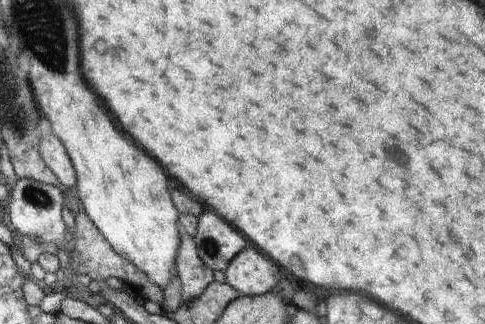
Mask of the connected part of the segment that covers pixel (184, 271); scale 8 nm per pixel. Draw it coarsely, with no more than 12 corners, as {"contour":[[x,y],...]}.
{"contour":[[178,224],[176,256],[182,301],[196,300],[214,281],[194,238]]}

